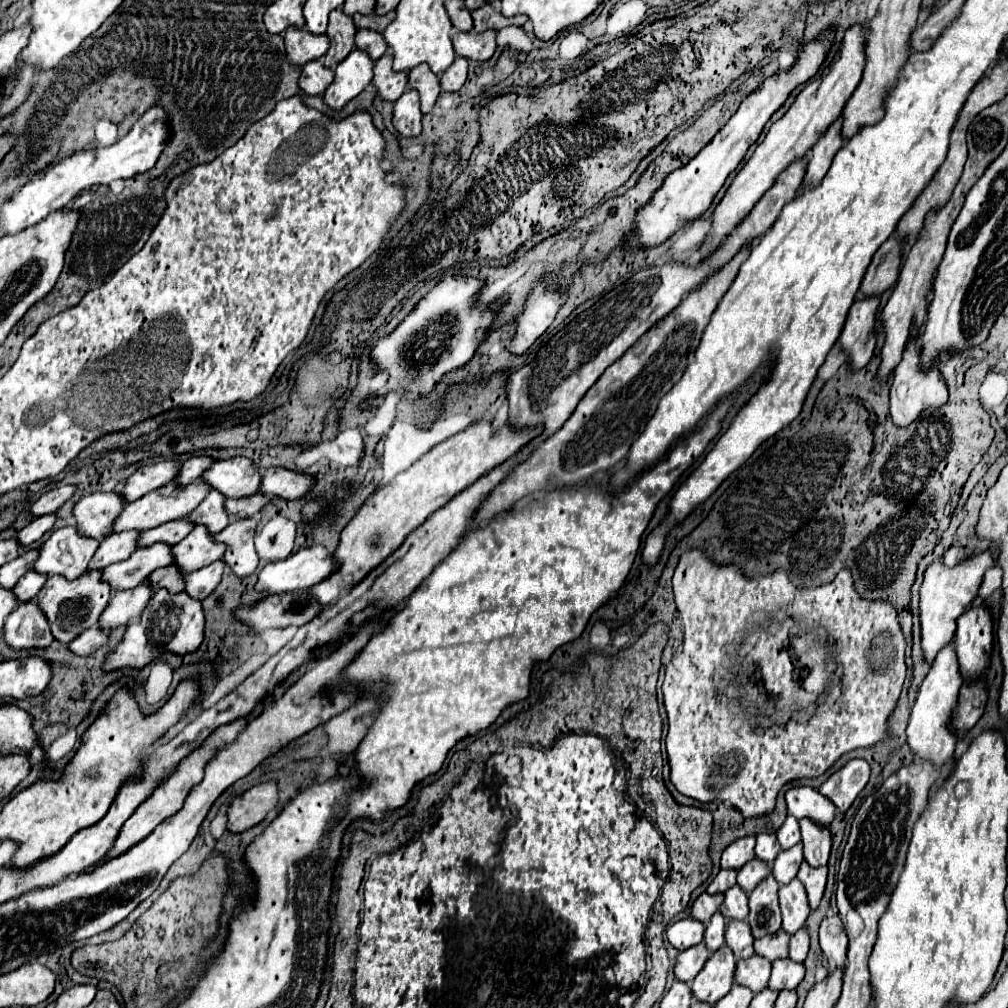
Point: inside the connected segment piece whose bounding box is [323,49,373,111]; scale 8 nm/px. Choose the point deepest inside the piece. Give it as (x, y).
(354, 74)

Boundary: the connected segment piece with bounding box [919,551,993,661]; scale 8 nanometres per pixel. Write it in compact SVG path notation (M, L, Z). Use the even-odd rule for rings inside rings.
M983 551L979 555L967 557L955 567L945 567L941 561L935 561L927 567L925 579L921 585L921 643L923 643L923 653L927 661L933 661L935 655L953 639L955 627L957 627L957 617L963 615L965 609L971 607L971 603L977 597L979 585L983 581L985 571L993 565L993 553Z

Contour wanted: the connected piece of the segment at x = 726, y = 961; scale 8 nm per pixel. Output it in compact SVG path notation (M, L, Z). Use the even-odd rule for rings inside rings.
M727 945L717 949L699 971L699 975L691 981L691 993L697 1001L715 1005L733 985L733 967L735 957Z

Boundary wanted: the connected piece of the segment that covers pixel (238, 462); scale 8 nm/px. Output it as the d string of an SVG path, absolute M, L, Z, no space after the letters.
M233 457L233 459L215 461L205 471L205 475L201 475L201 481L221 491L225 497L241 499L241 497L257 493L261 475L253 467L247 469L245 457Z

